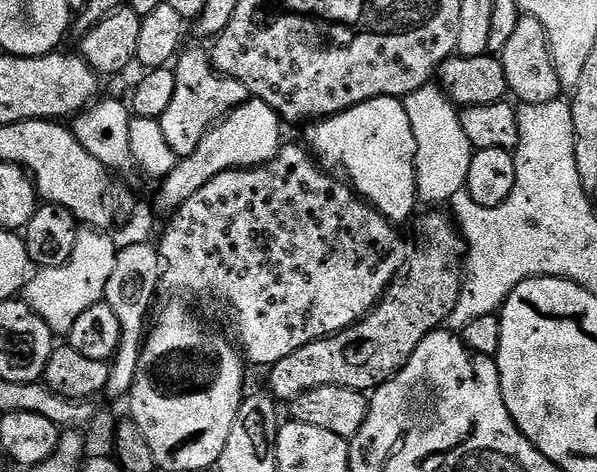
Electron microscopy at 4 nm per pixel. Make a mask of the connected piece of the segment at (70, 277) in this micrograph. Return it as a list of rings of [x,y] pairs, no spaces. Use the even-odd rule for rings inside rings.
[[[94,227],[80,228],[77,235],[77,247],[73,247],[73,255],[69,263],[56,269],[36,268],[32,272],[22,294],[22,300],[56,335],[70,334],[77,323],[77,317],[89,307],[100,304],[104,300],[103,292],[106,283],[113,275],[117,250],[112,234]]]

